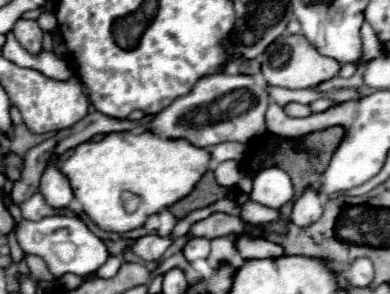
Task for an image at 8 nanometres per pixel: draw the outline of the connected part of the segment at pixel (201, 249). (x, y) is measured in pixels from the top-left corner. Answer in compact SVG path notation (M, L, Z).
M189 239L187 245L183 247L183 253L187 257L187 261L195 261L195 259L203 259L209 255L209 239Z

